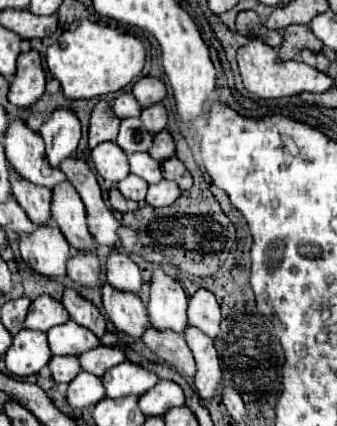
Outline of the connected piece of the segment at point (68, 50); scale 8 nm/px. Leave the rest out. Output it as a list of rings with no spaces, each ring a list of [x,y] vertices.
[[[83,19],[81,25],[65,31],[59,41],[49,45],[45,59],[51,75],[61,81],[67,99],[93,99],[119,91],[133,81],[143,71],[145,55],[145,45],[135,35]]]

